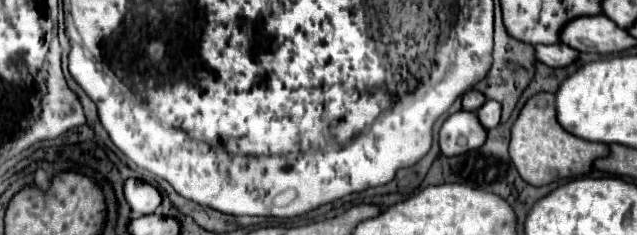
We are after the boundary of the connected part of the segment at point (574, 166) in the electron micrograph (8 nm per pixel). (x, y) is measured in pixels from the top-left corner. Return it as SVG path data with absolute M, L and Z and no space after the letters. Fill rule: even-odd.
M548 92L534 94L520 110L510 130L510 158L518 174L532 186L544 186L560 178L584 176L592 170L592 162L608 154L608 144L588 142L568 134L558 120L554 120L554 96Z

